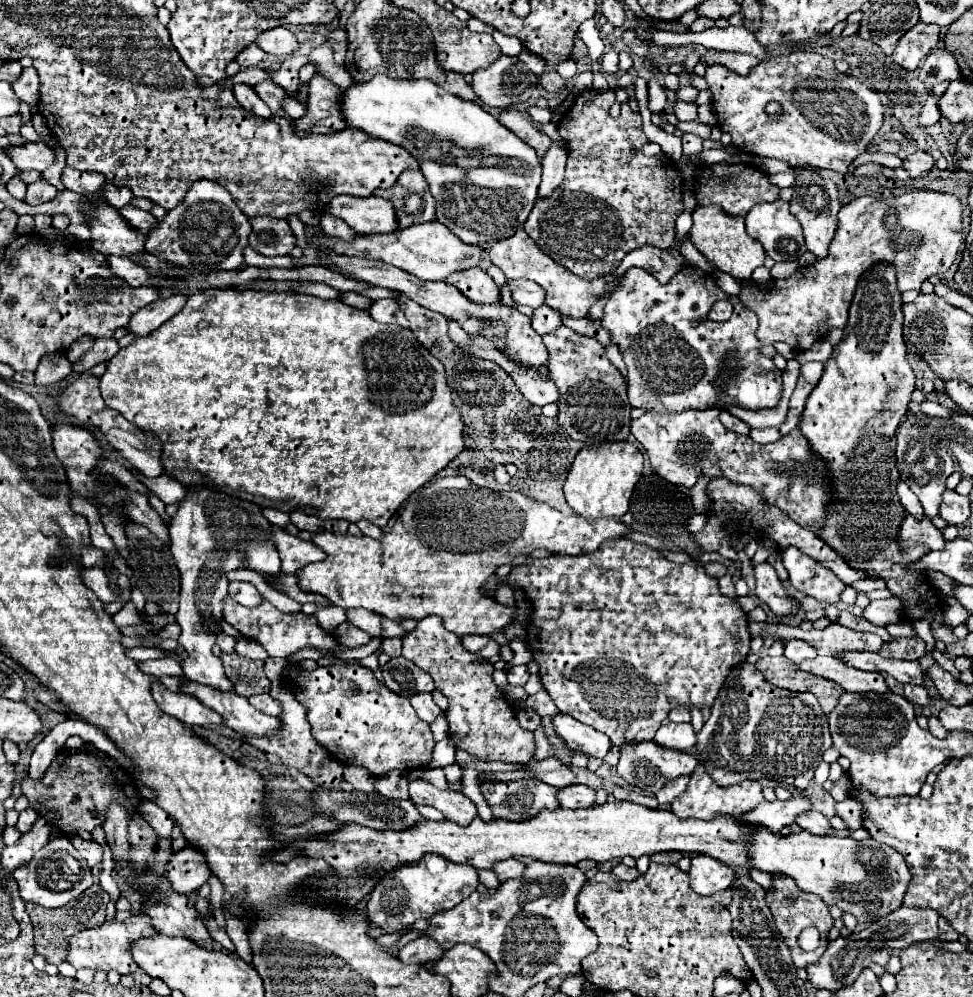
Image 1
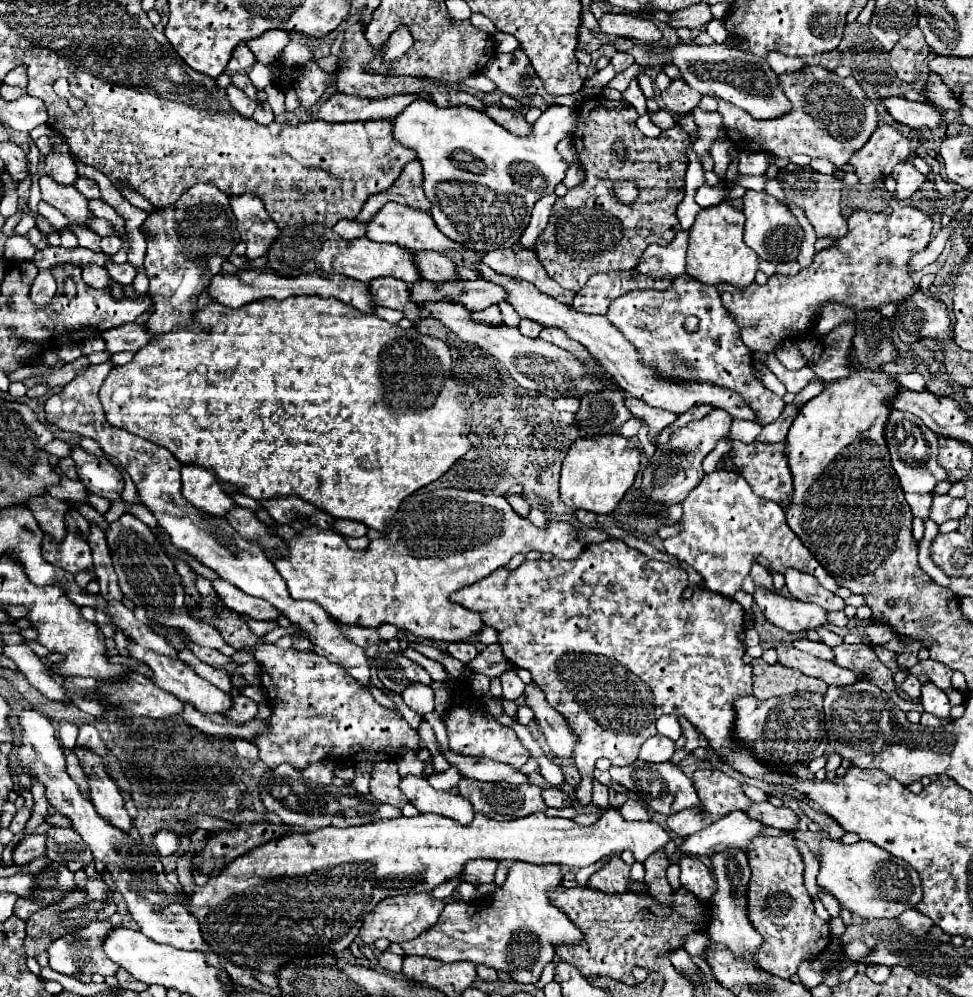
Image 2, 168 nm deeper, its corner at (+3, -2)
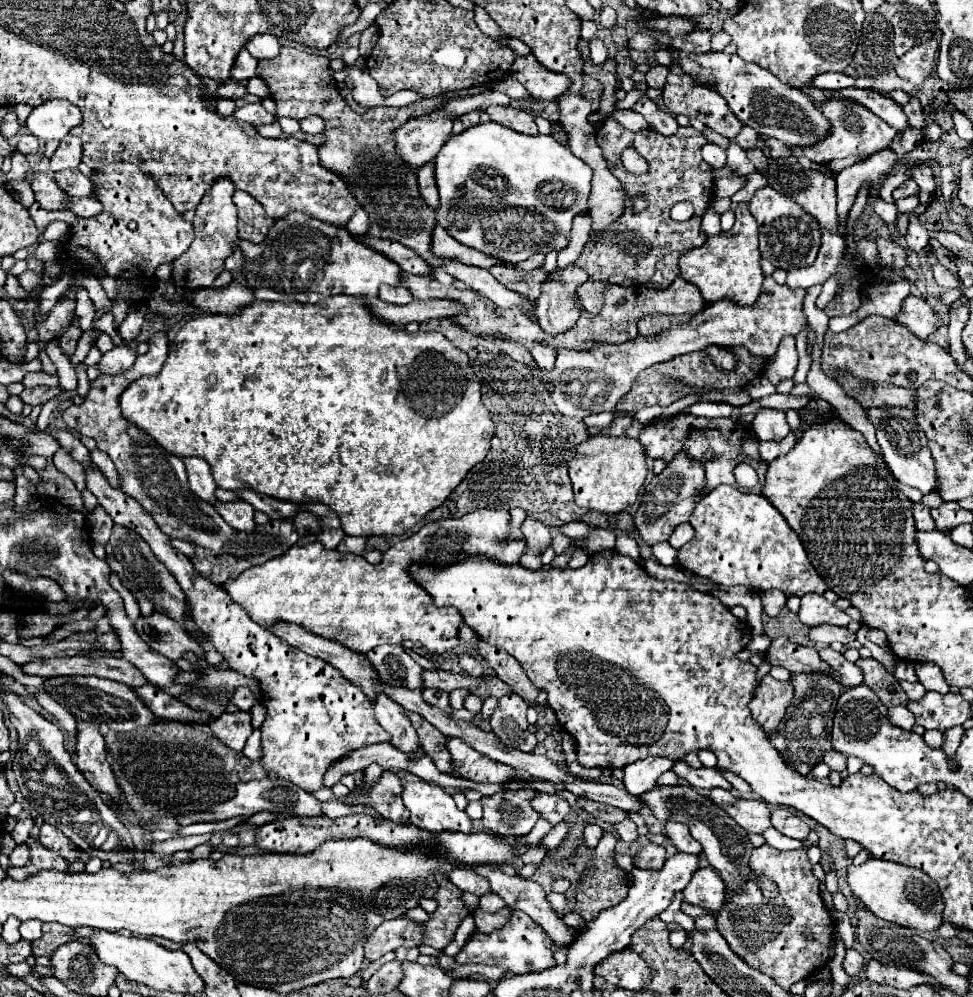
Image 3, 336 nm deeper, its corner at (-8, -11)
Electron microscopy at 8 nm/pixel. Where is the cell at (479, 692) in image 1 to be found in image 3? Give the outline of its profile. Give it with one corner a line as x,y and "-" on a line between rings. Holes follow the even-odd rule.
450,738
448,752
452,756
452,768
456,768
456,776
460,778
484,784
486,782
504,784
514,776
514,768
490,760
488,756
476,752
460,738

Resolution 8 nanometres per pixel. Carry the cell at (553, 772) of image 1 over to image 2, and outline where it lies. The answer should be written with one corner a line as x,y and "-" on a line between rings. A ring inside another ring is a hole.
441,751
443,757
455,765
459,769
461,775
469,777
469,779
477,779
477,781
505,781
505,783
513,783
513,785
521,785
521,783
529,783
529,777
523,775
519,769
513,769
509,765
485,759
485,757
465,757
465,755
457,755
453,751

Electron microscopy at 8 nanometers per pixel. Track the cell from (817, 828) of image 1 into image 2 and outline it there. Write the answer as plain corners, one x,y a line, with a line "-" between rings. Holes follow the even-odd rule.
769,801
753,803
747,809
747,813
749,813
749,817
759,819
765,825
775,827
775,829
791,829
791,831
799,829
799,817
797,817
797,813
791,811
791,809
787,809
787,807
783,807
783,805
775,807

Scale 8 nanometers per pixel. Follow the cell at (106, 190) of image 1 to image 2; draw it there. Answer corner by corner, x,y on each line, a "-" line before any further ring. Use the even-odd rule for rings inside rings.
79,177
77,179
77,185
75,185
87,199
101,199
101,191
99,191
99,187
97,187
97,183
95,181
91,181
91,179
85,179
85,177

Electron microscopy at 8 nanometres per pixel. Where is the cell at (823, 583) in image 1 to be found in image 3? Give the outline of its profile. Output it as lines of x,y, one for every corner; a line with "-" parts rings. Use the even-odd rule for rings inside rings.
806,594
798,612
798,618
804,626
814,628
820,624
830,624
830,626
848,626
850,616
844,614
840,608
830,604
826,598
820,594

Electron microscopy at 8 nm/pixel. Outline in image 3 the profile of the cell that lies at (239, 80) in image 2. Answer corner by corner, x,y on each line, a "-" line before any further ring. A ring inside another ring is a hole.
230,78
220,84
220,88
216,90
216,96
218,98
242,98
242,96
246,96
246,86

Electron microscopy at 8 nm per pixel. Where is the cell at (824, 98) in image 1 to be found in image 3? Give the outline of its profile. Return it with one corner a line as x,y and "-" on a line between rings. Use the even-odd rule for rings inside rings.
832,98
832,100
826,100
824,104
816,104
816,108
832,120
832,128
830,128
830,134
820,140
818,144
814,146
808,146
808,148
792,148
792,154
796,158
800,156
806,156
810,158
812,162
818,162
818,164
824,164
824,162
830,162
830,160
836,160
836,158
846,158
846,156
862,156
862,158
868,158
884,148
888,148
888,144
892,142
892,138
898,134
896,128
888,126
882,118
878,118
876,114
868,112
868,108
852,102
852,100
838,100
838,98

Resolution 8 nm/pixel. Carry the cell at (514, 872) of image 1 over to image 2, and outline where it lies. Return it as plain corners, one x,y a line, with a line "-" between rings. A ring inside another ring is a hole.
469,861
461,873
461,879
463,881
469,881
473,885
479,885
479,883
493,883
495,879
495,871
497,871
499,863
493,863
493,861

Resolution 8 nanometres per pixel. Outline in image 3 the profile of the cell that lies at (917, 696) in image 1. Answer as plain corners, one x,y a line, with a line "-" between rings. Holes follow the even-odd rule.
900,680
900,686
902,686
902,690
906,692
906,696
908,696
910,700
920,700
920,696
926,694
926,690
924,690
924,686
922,686
920,682
906,682
906,680

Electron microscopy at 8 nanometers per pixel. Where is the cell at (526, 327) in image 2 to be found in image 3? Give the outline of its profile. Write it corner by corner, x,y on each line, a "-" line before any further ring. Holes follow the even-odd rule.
532,344
532,356
536,360
536,364
544,370
552,370
554,368
554,362
556,362
556,350
554,348
548,348
544,344

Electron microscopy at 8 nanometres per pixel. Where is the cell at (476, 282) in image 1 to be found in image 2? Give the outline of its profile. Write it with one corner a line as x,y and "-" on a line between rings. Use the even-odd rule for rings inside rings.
417,251
417,267
421,277
433,283
455,283
459,277
457,263
437,251

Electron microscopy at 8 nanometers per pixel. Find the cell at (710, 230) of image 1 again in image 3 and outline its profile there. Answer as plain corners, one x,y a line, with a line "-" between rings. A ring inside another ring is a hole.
742,202
736,208
736,224
730,234
722,232
718,236
710,236
704,246
692,248
684,256
680,256
680,276
690,284
698,286
706,302
716,300
734,300
740,306
752,306
762,290
762,268
760,268
760,252
758,252
758,224
748,212
748,204

